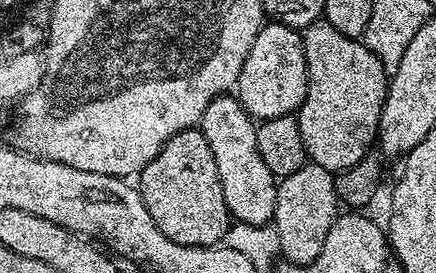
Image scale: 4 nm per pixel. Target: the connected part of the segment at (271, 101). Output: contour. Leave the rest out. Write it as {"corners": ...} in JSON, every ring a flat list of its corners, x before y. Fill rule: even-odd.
{"corners":[[268,21,257,32,257,40,253,40,249,56,245,56,237,83,240,104,252,119,262,120,295,114,306,95,307,65,302,33,280,22]]}

